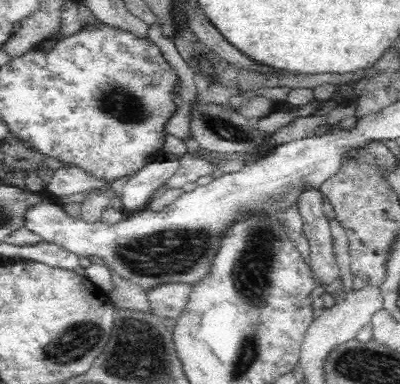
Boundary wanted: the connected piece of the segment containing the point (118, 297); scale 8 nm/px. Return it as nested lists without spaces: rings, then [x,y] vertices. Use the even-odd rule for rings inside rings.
[[[114,272],[111,273],[111,280],[114,288],[107,295],[116,308],[153,313],[147,299],[147,290],[142,285]]]

